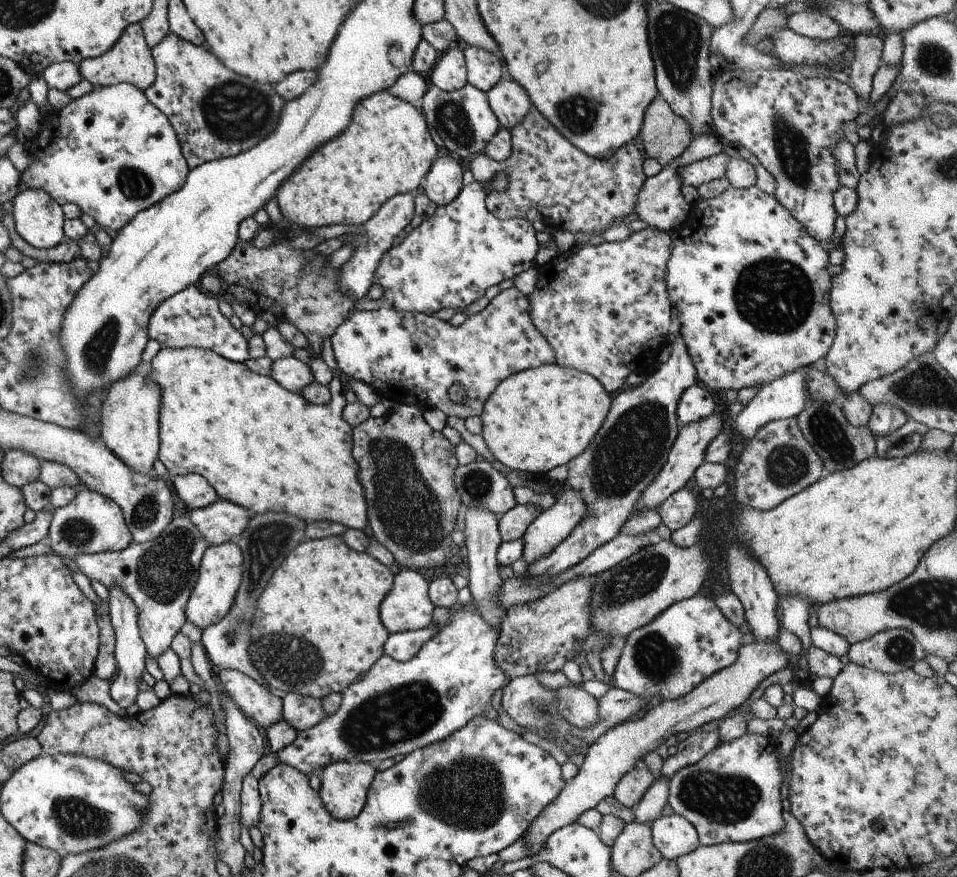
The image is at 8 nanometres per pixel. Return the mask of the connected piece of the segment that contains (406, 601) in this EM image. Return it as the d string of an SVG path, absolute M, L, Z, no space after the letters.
M406 569L394 575L390 591L378 609L387 632L402 633L429 626L433 608L425 578L415 569Z

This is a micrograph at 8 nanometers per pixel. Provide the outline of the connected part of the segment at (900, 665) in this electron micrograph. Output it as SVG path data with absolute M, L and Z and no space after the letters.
M889 629L875 633L871 638L849 645L846 654L849 663L866 669L879 671L883 674L895 674L911 669L917 660L921 660L925 657L921 645L913 638L913 635L905 629Z

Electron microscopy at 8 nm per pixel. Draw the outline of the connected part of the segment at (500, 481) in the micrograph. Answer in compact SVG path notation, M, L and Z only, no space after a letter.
M484 460L459 465L454 470L454 485L460 504L490 510L497 518L516 505L509 482Z

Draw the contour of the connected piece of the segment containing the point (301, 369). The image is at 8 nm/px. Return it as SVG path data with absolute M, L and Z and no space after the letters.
M285 357L272 361L270 377L288 391L300 393L313 376L307 364L297 357Z

